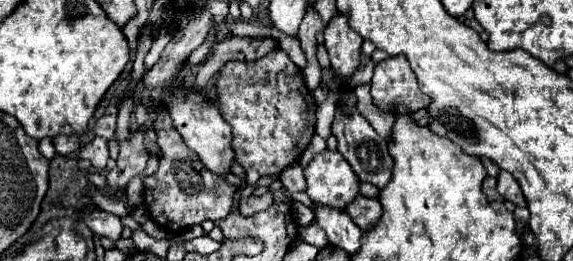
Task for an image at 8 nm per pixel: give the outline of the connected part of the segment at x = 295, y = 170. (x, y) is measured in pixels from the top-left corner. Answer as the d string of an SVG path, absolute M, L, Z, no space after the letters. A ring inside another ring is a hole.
M298 163L290 165L288 169L284 169L284 171L282 171L282 175L280 175L280 181L284 183L284 187L286 187L286 191L288 191L288 193L306 191L304 173L302 173L302 169L300 169L300 165L298 165Z

